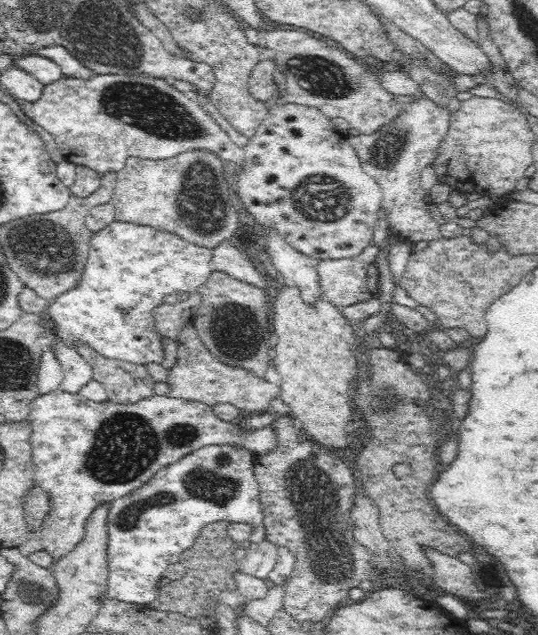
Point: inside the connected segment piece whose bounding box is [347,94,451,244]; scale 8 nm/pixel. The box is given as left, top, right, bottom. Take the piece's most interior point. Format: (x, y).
(393, 157)

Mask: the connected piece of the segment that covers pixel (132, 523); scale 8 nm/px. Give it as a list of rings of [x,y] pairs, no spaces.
[[[230,445],[200,446],[172,464],[162,466],[146,484],[112,500],[108,513],[109,544],[107,549],[107,598],[130,604],[148,604],[157,599],[166,569],[179,562],[183,552],[195,545],[200,530],[208,524],[247,522],[253,526],[249,542],[265,539],[259,486],[253,472],[256,456]]]

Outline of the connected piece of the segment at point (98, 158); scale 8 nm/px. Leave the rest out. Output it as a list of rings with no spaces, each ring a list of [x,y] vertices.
[[[137,73],[97,74],[92,80],[63,77],[44,85],[41,98],[35,102],[18,103],[26,116],[54,137],[66,160],[102,175],[122,169],[128,157],[161,162],[194,149],[204,149],[242,166],[244,149],[232,142],[194,96],[182,94],[168,83]]]

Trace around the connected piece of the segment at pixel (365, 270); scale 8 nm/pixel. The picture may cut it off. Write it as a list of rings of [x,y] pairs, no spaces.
[[[370,244],[354,258],[319,261],[317,273],[319,274],[322,298],[339,308],[378,296],[379,270],[375,265],[378,252],[377,247],[374,244]]]

